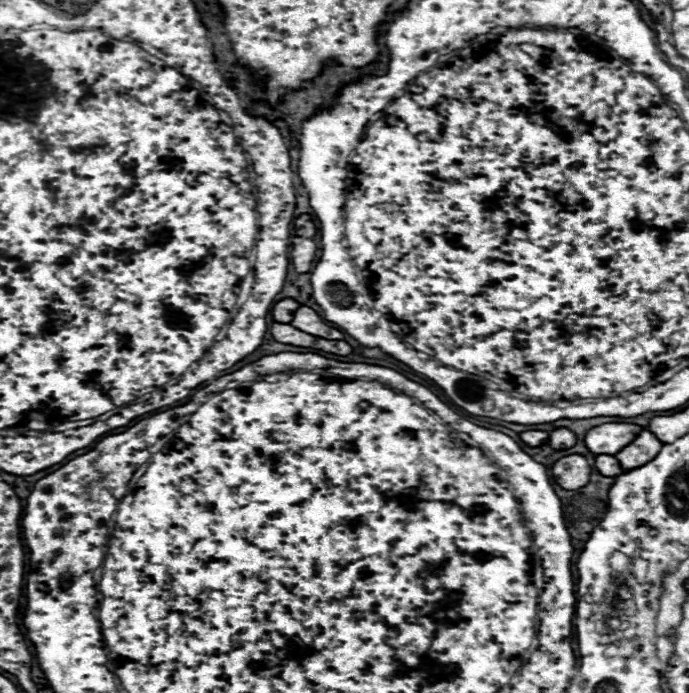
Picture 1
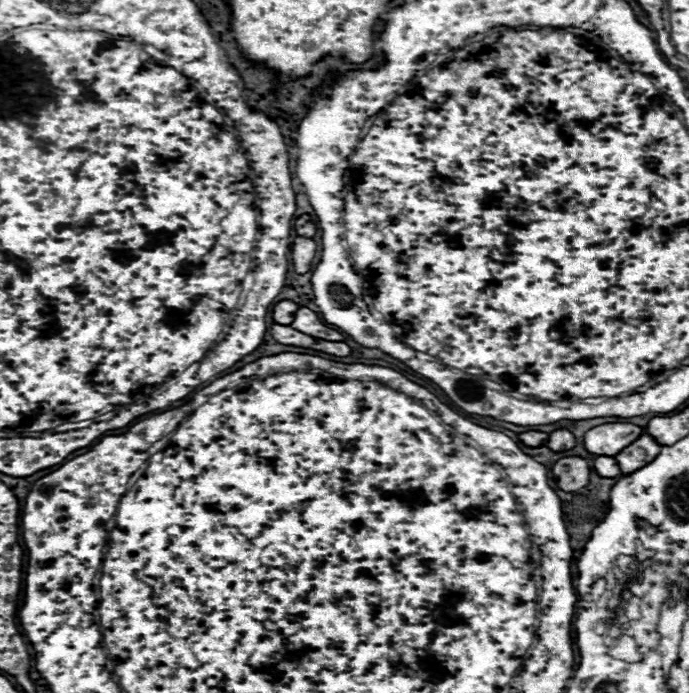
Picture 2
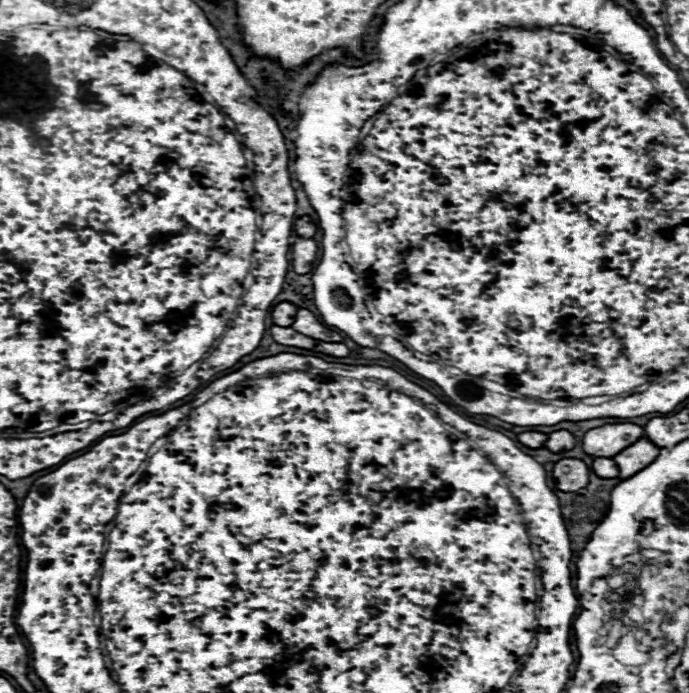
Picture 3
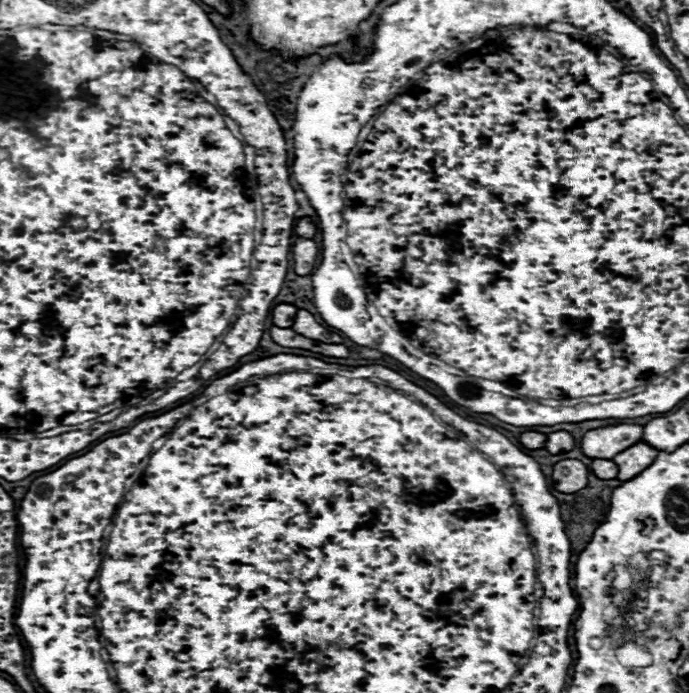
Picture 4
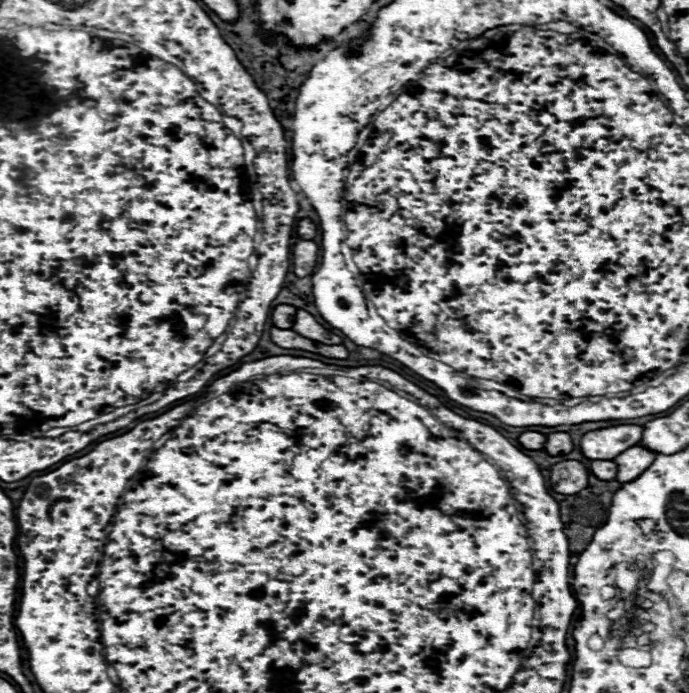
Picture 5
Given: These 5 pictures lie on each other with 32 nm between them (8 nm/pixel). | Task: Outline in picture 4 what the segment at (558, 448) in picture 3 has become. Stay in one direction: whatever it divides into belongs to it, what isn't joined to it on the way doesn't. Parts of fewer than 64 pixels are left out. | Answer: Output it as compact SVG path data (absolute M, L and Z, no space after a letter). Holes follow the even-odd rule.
M560 430L560 432L552 432L548 434L548 440L544 444L544 448L550 454L560 454L560 452L570 452L574 448L574 438L570 432Z

